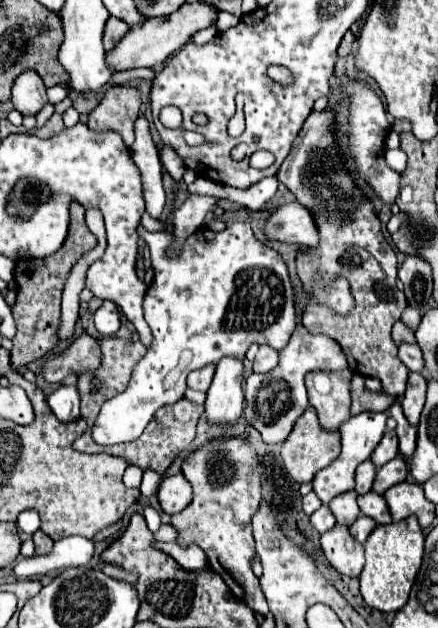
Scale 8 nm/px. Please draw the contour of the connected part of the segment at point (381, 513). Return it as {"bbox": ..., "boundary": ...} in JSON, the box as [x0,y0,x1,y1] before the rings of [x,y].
{"bbox":[358,492,392,524],"boundary":[[[374,492],[358,496],[358,506],[360,506],[360,510],[362,510],[364,516],[376,520],[378,524],[390,524],[392,522],[392,516],[388,512],[386,500],[382,496],[374,494]]]}

